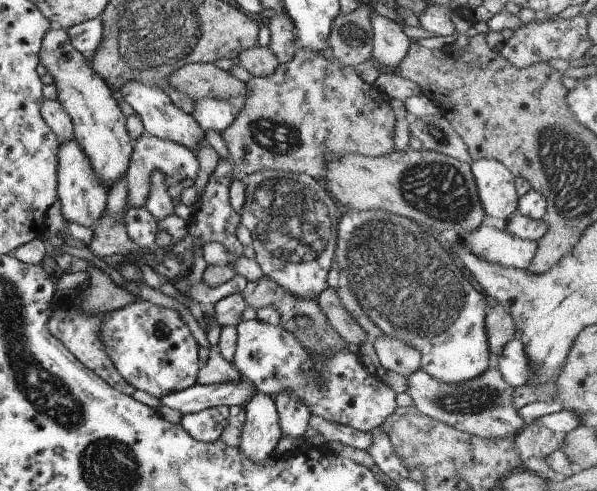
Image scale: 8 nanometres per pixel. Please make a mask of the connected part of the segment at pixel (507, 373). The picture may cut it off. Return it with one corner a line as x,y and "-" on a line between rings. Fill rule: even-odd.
514,338
503,345
498,355
491,357
491,366
495,367
502,380
512,388
526,385
531,376
521,342

